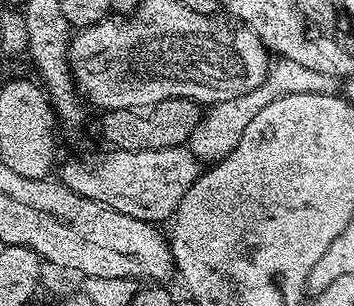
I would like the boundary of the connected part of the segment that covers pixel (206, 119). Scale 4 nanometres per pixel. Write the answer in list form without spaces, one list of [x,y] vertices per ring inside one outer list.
[[[285,69],[285,77],[281,77],[277,85],[269,85],[269,89],[255,87],[255,91],[247,91],[247,95],[239,95],[235,99],[220,101],[218,105],[212,106],[189,136],[187,148],[202,163],[219,161],[231,151],[235,151],[235,143],[239,143],[239,139],[243,139],[243,131],[247,131],[247,123],[251,123],[251,119],[255,119],[255,115],[259,115],[259,111],[263,111],[263,107],[273,101],[273,93],[281,94],[281,85],[285,85],[285,89],[302,89],[304,93],[309,93],[309,85],[320,85],[325,91],[330,88],[331,81],[319,71],[301,73],[301,69],[293,69],[293,73],[289,73],[289,69]]]

